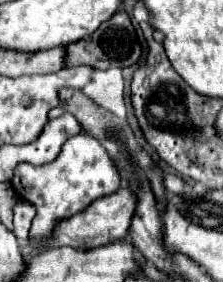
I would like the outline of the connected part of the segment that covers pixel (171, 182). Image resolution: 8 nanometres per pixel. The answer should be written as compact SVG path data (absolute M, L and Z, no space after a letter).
M167 172L163 176L163 184L165 184L165 190L171 192L171 194L183 194L183 186L185 182L181 180L181 176L177 176L175 172Z

